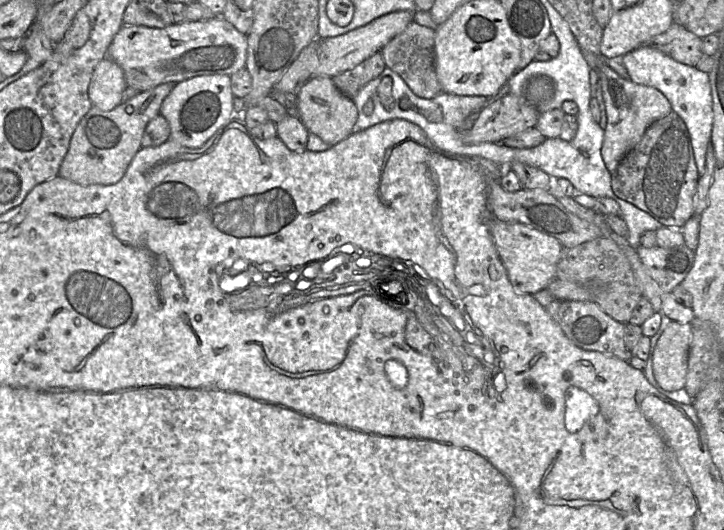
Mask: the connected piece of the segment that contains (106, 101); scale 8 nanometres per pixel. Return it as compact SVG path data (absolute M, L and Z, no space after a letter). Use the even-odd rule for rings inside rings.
M106 56L93 72L88 94L94 106L109 111L122 103L122 93L126 87L123 69Z

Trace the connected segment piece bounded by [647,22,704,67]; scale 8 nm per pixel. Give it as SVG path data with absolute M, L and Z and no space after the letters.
M678 23L671 26L647 42L651 46L677 62L695 67L703 54L703 41Z

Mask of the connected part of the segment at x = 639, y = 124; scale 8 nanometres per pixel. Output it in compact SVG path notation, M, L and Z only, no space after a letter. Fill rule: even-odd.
M581 52L590 70L595 69L602 81L603 97L606 106L607 125L601 148L604 164L610 173L615 172L622 159L642 139L645 131L657 120L667 116L671 104L663 93L656 88L640 85L618 75L608 64L608 58L602 54Z

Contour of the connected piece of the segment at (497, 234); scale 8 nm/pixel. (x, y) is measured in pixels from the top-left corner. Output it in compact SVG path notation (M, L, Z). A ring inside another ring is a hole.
M494 219L491 235L495 251L508 275L512 287L521 294L533 296L556 278L557 265L562 255L560 242L552 236L521 223L507 223Z

